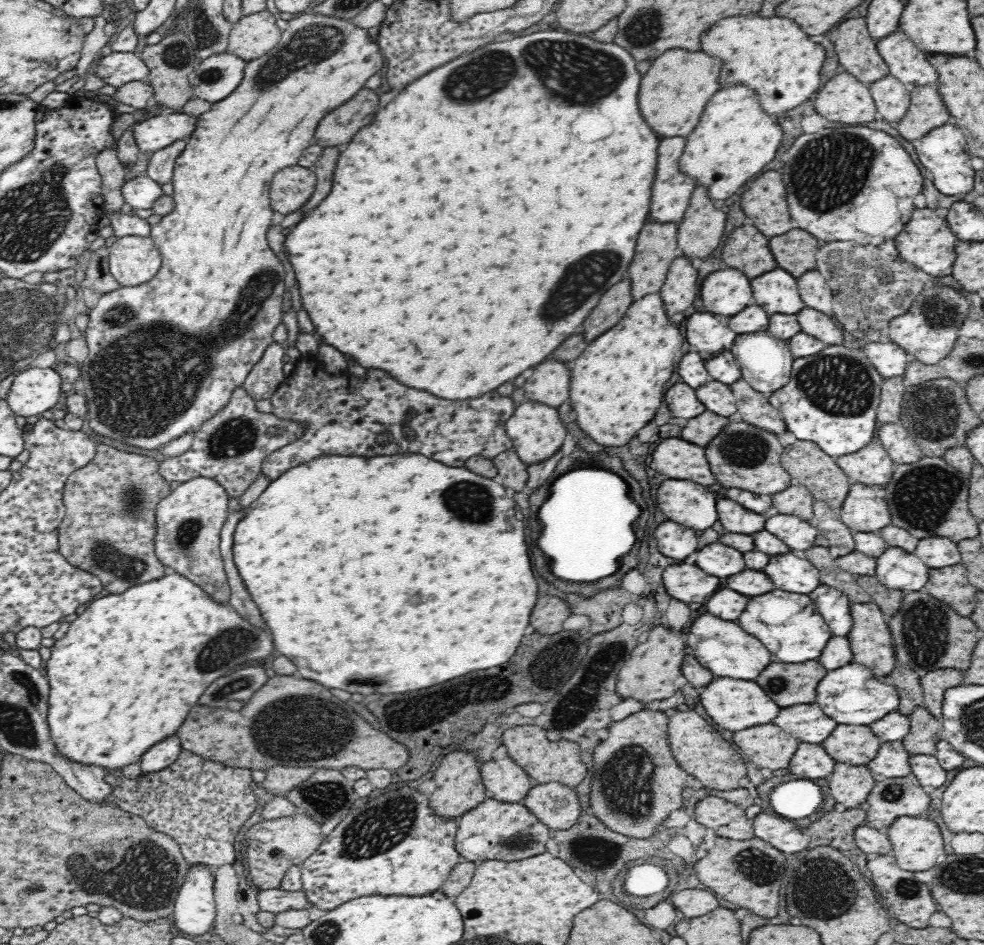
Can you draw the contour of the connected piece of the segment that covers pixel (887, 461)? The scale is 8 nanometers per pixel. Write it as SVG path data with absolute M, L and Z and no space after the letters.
M879 441L870 442L856 452L836 458L838 467L851 482L880 488L892 479L895 463Z

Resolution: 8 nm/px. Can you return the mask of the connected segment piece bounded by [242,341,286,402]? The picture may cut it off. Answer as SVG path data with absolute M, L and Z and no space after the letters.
M273 341L245 378L242 387L256 402L270 400L276 389L286 380L282 373L285 352L282 344Z

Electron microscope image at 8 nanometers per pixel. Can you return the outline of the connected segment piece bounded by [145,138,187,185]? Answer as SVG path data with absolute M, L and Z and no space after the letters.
M180 138L168 146L150 154L145 175L161 185L171 182L173 178L174 160L182 154L187 143L186 138Z

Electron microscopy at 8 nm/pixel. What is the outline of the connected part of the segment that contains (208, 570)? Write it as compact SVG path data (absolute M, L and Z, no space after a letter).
M196 477L179 484L154 510L154 552L158 561L174 566L178 574L184 574L188 581L196 582L196 586L220 604L228 604L230 600L230 586L224 574L219 547L221 529L229 517L228 501L228 493L220 483L210 478Z

